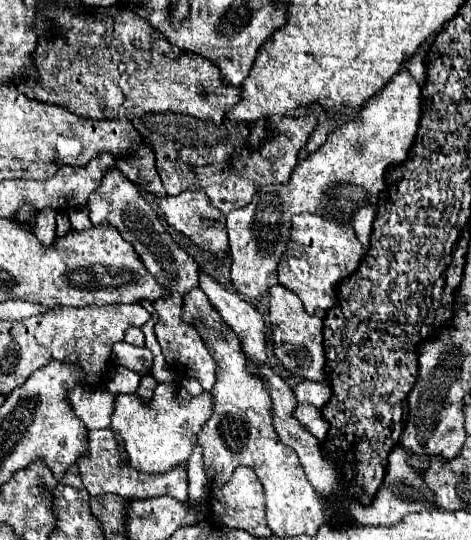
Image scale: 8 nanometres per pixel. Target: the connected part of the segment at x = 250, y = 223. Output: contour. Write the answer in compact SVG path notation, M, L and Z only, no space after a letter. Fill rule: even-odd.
M398 72L376 96L372 96L364 108L358 112L354 120L344 122L338 126L332 134L328 134L328 140L312 152L308 158L300 160L296 170L292 172L290 180L286 184L274 184L258 190L252 198L252 202L240 210L232 210L226 216L226 228L228 228L228 238L230 238L230 256L232 256L232 284L238 290L238 294L260 300L270 294L270 288L278 284L278 264L282 262L282 254L288 248L290 242L290 230L292 222L290 218L300 212L312 212L320 216L330 216L338 218L338 212L334 210L336 198L332 196L336 186L344 184L356 184L370 192L372 198L378 196L378 192L384 188L384 174L388 166L400 164L406 160L408 150L414 142L416 130L420 122L420 86L408 72Z

